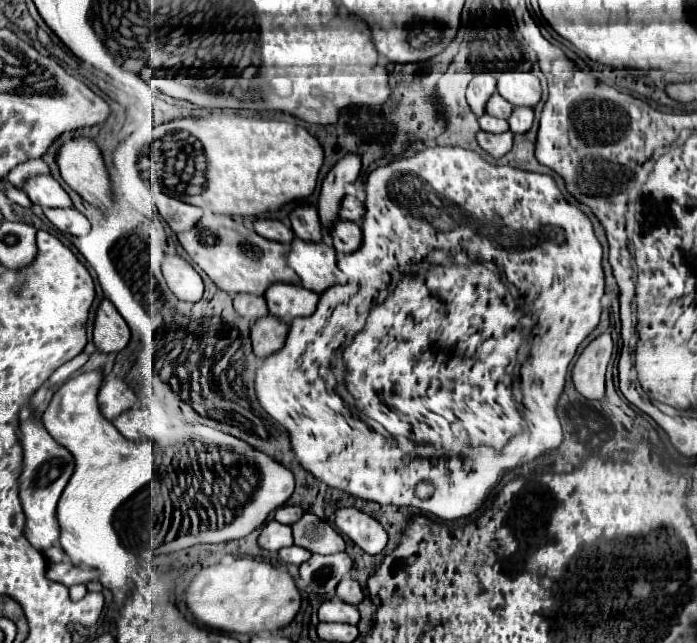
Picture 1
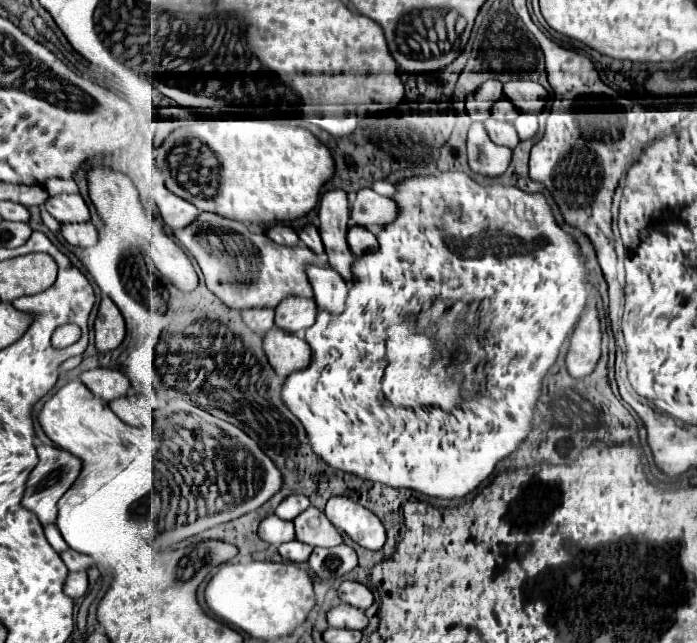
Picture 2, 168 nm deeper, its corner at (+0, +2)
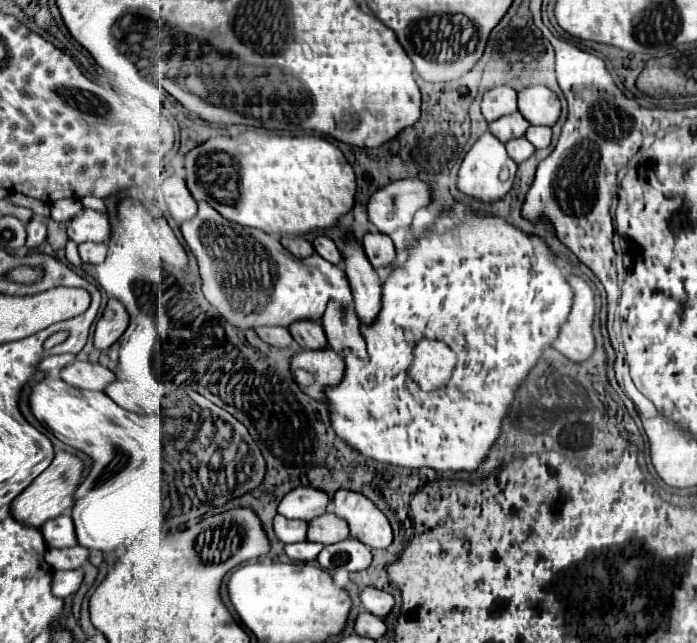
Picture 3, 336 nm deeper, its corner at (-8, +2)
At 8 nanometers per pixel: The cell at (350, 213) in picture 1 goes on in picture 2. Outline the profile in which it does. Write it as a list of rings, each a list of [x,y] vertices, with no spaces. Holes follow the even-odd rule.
[[[362,188],[356,196],[350,216],[358,226],[372,226],[374,224],[370,231],[377,235],[382,229],[381,226],[386,226],[392,220],[396,220],[398,204],[394,202],[394,198],[380,196],[372,188]]]

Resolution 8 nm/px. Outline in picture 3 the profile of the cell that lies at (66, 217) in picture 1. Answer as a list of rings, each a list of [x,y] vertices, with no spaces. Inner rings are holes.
[[[80,244],[78,246],[80,258],[82,262],[90,262],[90,264],[100,264],[106,258],[106,244]]]

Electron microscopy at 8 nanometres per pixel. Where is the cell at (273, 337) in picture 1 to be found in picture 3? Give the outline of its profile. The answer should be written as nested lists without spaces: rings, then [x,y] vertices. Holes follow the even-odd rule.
[[[332,348],[322,350],[300,350],[290,360],[292,368],[304,368],[314,376],[314,382],[310,386],[300,386],[302,392],[316,400],[324,400],[324,386],[340,382],[344,374],[344,360],[340,354],[336,354]]]

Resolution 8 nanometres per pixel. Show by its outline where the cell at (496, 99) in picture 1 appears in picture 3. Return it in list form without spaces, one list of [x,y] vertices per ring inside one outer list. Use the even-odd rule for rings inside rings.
[[[514,112],[514,114],[502,116],[502,118],[498,118],[496,122],[492,122],[492,124],[490,124],[490,130],[492,130],[492,134],[494,134],[500,142],[506,142],[506,140],[510,140],[510,138],[524,136],[524,132],[526,132],[528,126],[530,126],[530,124],[528,124],[518,112]]]

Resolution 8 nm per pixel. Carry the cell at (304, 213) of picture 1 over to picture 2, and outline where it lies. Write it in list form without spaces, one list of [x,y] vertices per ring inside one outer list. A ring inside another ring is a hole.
[[[312,224],[304,226],[298,236],[300,236],[300,240],[302,240],[312,252],[316,252],[316,254],[322,254],[322,252],[324,252],[324,244],[322,244],[322,240],[320,240],[320,234],[318,234],[318,228],[316,228],[316,226],[312,226]]]

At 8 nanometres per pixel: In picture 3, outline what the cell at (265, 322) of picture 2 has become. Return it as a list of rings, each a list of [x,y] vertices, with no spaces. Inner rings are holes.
[[[260,326],[260,328],[256,328],[256,334],[258,334],[264,342],[268,342],[268,344],[272,344],[272,346],[286,348],[286,346],[292,344],[292,336],[290,336],[288,328],[280,328],[280,326]]]

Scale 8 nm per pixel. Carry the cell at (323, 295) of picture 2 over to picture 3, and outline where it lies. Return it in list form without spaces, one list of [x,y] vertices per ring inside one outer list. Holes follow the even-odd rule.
[[[336,300],[328,304],[324,316],[322,316],[322,326],[328,338],[328,344],[334,352],[342,352],[344,348],[354,350],[358,356],[366,356],[364,348],[364,338],[360,336],[360,320],[354,312],[354,308],[340,308]]]

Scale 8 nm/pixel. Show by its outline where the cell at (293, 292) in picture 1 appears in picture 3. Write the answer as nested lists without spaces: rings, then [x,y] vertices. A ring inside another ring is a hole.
[[[298,320],[296,324],[290,324],[288,330],[300,348],[320,350],[320,348],[328,346],[326,336],[324,336],[324,328],[316,320]]]

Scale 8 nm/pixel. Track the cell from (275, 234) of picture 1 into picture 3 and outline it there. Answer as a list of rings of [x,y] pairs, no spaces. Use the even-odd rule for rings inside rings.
[[[284,236],[280,242],[284,244],[284,248],[288,248],[288,250],[290,250],[294,256],[298,256],[298,258],[306,258],[306,256],[314,254],[312,244],[310,244],[308,240],[300,238],[300,236],[296,236],[296,238],[288,238],[288,236]]]

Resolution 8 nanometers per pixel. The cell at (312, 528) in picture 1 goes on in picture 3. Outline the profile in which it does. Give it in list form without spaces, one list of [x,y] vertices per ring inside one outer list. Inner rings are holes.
[[[334,512],[316,516],[308,524],[308,540],[312,540],[312,542],[336,544],[338,540],[346,540],[348,536],[350,536],[348,522],[344,518],[338,518]]]

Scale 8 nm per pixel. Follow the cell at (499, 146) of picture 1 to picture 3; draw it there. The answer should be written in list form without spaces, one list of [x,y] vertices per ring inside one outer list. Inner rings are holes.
[[[484,132],[474,146],[466,152],[460,172],[458,172],[458,188],[482,202],[494,202],[500,200],[514,182],[514,174],[516,174],[518,164],[508,156],[504,144],[500,140],[496,140],[496,136],[492,136],[492,132]]]

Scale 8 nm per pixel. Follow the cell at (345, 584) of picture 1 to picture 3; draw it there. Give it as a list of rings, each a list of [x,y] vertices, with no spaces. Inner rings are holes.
[[[370,586],[362,588],[360,602],[362,602],[362,606],[368,612],[372,612],[372,614],[376,614],[380,618],[386,616],[392,610],[392,606],[394,606],[394,598],[388,592],[378,590],[378,588],[370,588]]]

